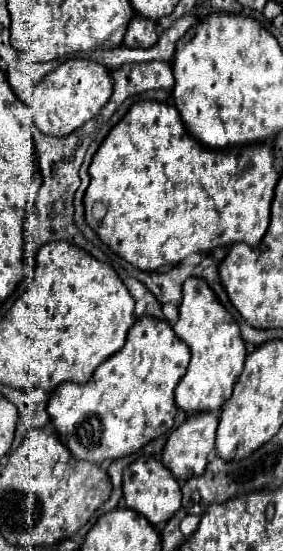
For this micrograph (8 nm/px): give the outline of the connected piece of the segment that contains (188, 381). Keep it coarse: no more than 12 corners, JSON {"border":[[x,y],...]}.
{"border":[[203,279],[183,283],[177,337],[191,363],[175,389],[185,413],[219,411],[245,341]]}

